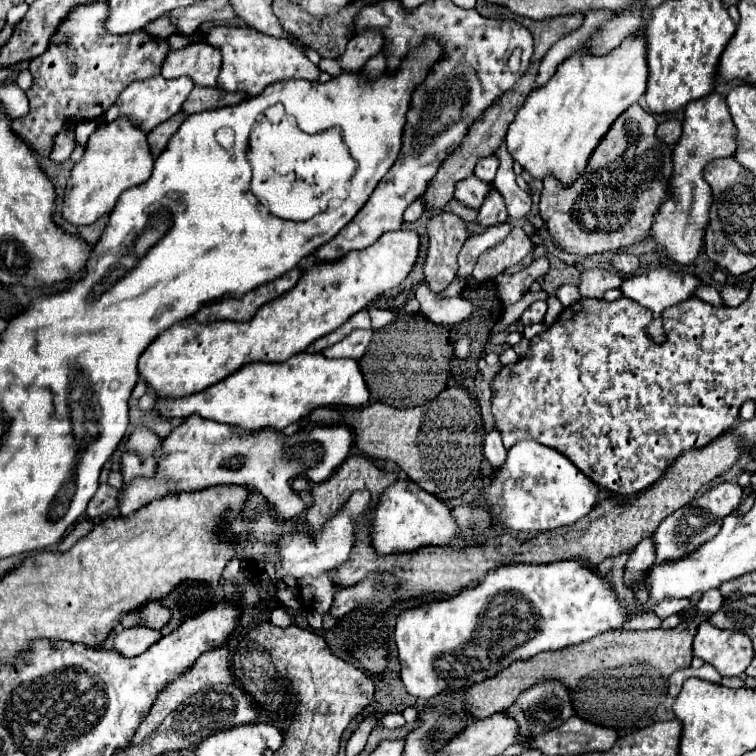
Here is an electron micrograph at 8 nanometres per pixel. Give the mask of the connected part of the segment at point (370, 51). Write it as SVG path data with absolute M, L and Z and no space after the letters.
M358 32L346 46L344 56L338 58L342 70L346 72L358 72L364 68L364 64L380 52L384 46L384 36L380 32Z

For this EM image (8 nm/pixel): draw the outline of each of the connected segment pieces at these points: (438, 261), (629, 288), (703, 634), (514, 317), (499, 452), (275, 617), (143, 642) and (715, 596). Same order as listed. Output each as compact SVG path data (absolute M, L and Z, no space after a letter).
M442 212L428 222L428 258L424 276L432 292L442 292L456 276L456 256L468 238L466 224L450 212Z
M656 268L638 276L624 278L618 290L624 298L638 302L652 312L662 312L692 298L698 284L702 282L684 270L672 272L668 268Z
M702 622L694 638L694 656L712 664L720 672L720 676L740 676L752 662L754 650L752 650L752 640L746 634L734 630L720 630L710 622Z
M544 291L539 292L528 292L521 298L517 303L511 305L504 310L501 318L496 322L492 328L492 333L497 334L498 332L507 331L508 327L519 321L524 310L536 300L546 300L548 294Z
M492 430L492 432L486 436L484 456L486 456L486 460L492 464L492 472L496 472L496 468L500 468L500 464L504 464L504 460L506 460L506 448L502 446L500 434L498 434L496 430Z
M282 606L274 608L274 610L270 612L270 622L272 622L274 626L278 626L278 628L290 626L290 614L288 614L288 610L282 608Z
M130 628L130 630L118 630L114 638L112 650L122 656L138 656L146 652L156 640L160 640L160 632L152 632L150 628Z
M712 590L712 592L706 592L700 602L698 602L698 612L708 612L708 614L714 614L720 610L724 598L718 590Z

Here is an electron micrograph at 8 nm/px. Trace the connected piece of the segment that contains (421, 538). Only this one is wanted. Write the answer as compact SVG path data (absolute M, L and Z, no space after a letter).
M398 480L380 494L376 508L370 512L370 540L378 556L408 554L424 546L444 546L450 544L458 530L452 520L450 506L442 500L420 490L410 480Z

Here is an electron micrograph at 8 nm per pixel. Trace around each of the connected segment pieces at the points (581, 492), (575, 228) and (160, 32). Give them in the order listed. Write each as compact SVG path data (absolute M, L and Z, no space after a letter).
M522 440L508 450L508 460L490 478L484 498L504 526L518 532L546 532L584 518L594 508L598 492L598 486L564 454L534 440Z
M632 104L608 130L600 146L590 156L588 168L580 180L570 188L564 188L558 180L548 176L544 180L544 190L540 198L540 216L546 224L546 230L552 236L552 242L568 254L576 256L594 256L602 252L622 250L644 242L652 234L654 216L660 210L662 200L670 198L670 178L672 178L672 150L670 146L660 146L656 138L658 122L648 114L640 104Z
M162 16L162 18L154 20L152 24L148 24L146 32L150 32L152 36L158 36L158 38L168 38L176 32L176 26L172 24L172 20L168 20L168 16Z

